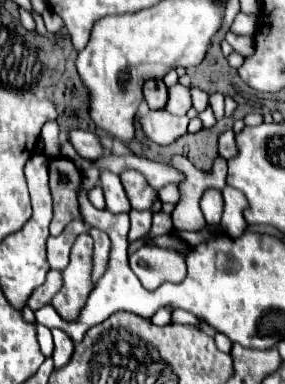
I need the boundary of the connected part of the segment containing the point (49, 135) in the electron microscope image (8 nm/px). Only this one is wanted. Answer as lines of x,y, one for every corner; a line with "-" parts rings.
47,122
45,126
43,126
43,130
41,130
41,136
43,136
43,140
45,140
45,156
47,158
55,158
55,156
59,156
59,150
55,148
57,146
57,136
59,136
59,126
57,126
57,122

